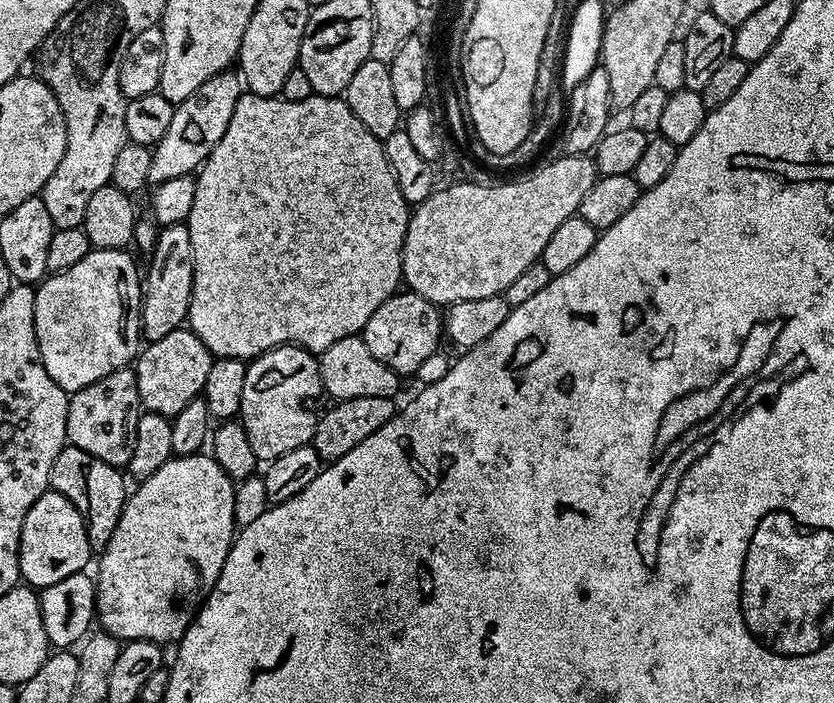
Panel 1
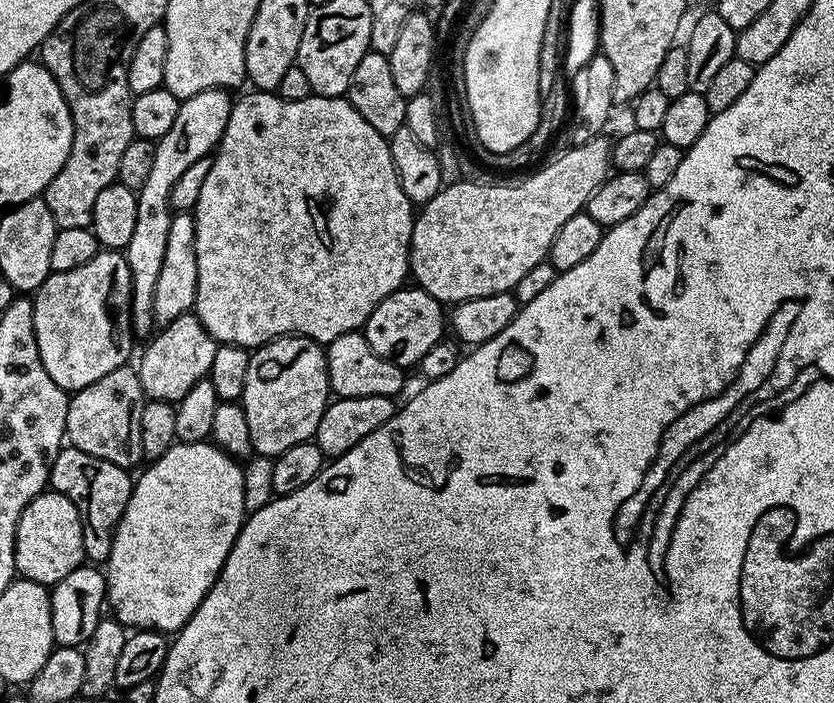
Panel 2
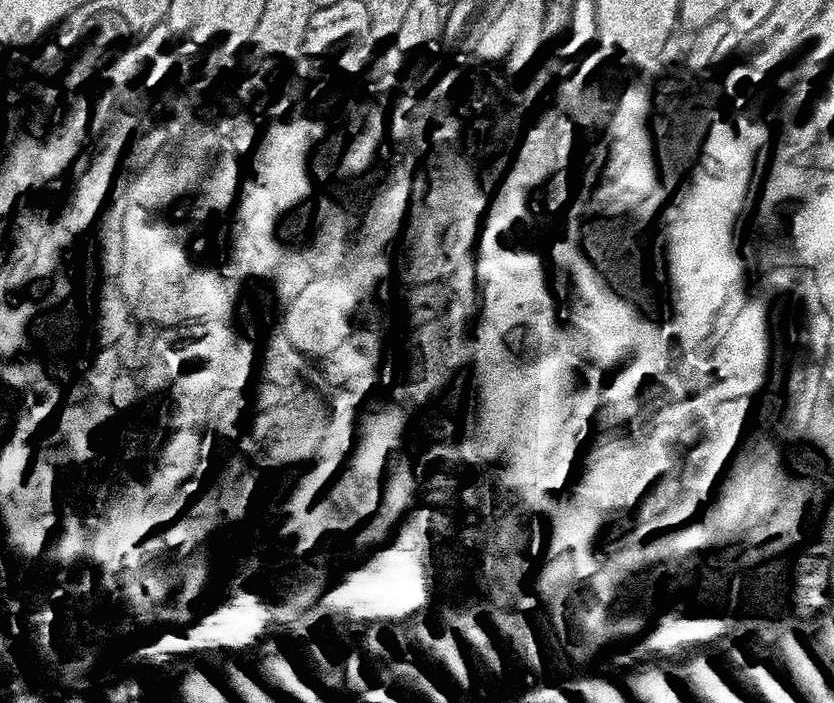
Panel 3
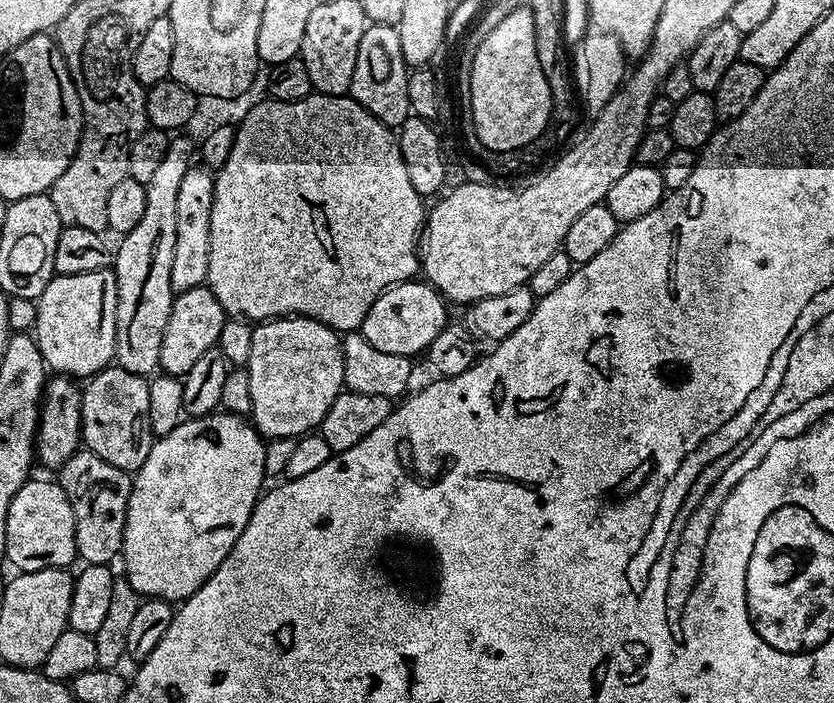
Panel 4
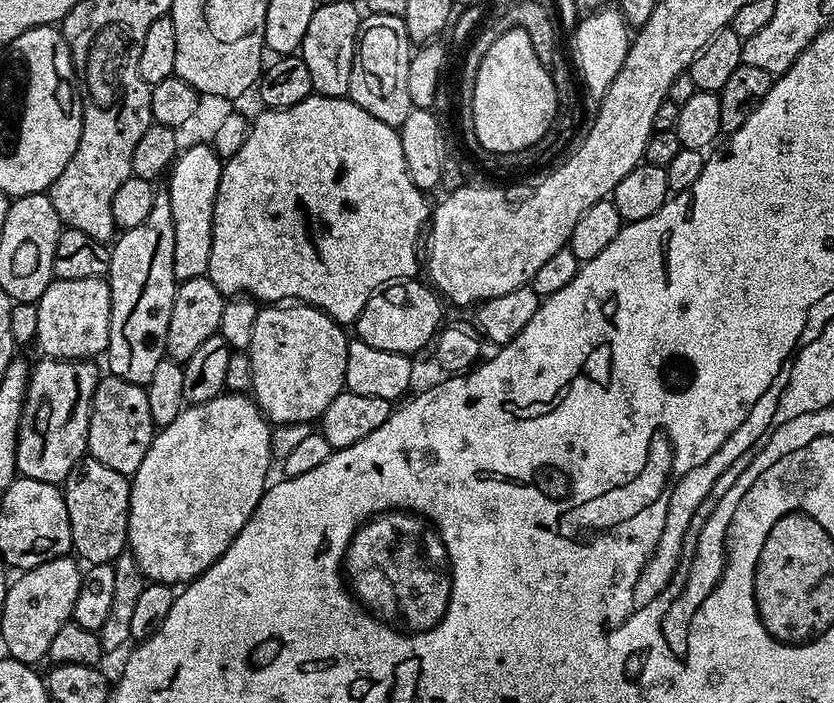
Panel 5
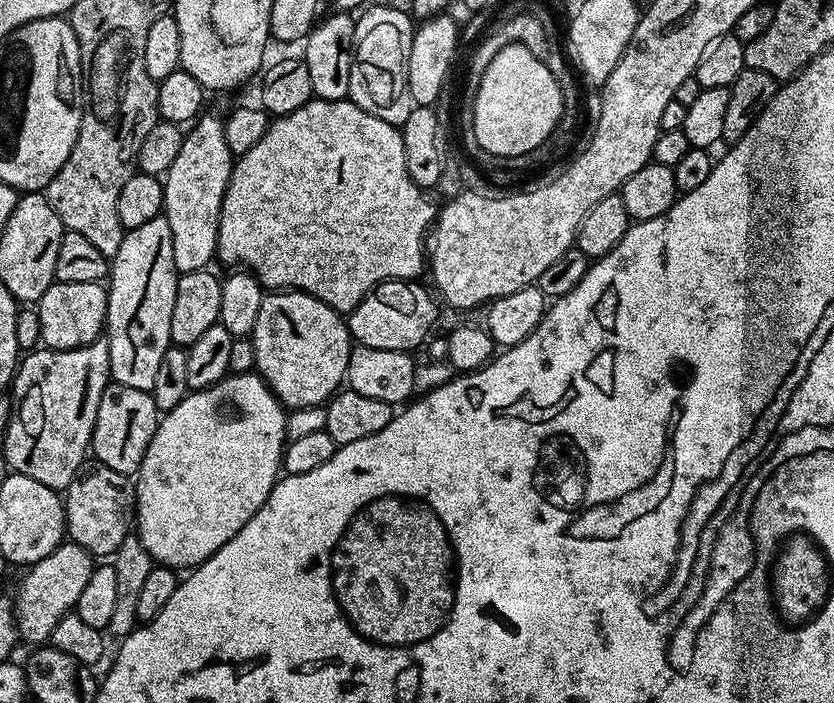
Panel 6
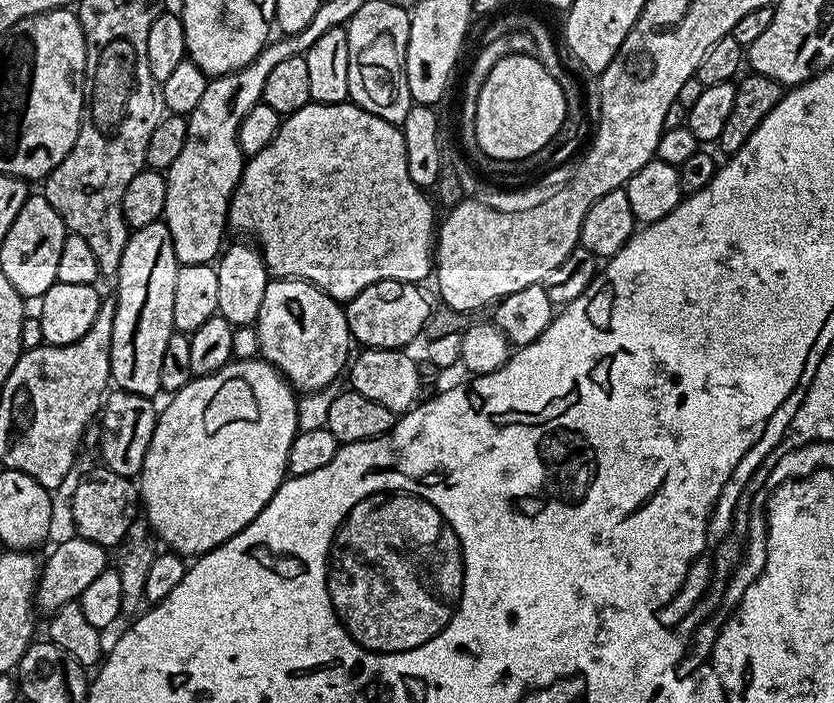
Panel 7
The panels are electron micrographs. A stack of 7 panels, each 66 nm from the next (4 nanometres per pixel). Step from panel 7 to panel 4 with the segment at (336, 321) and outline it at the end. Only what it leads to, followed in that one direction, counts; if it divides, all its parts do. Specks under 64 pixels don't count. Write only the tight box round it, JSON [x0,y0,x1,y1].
[248,316,345,440]

